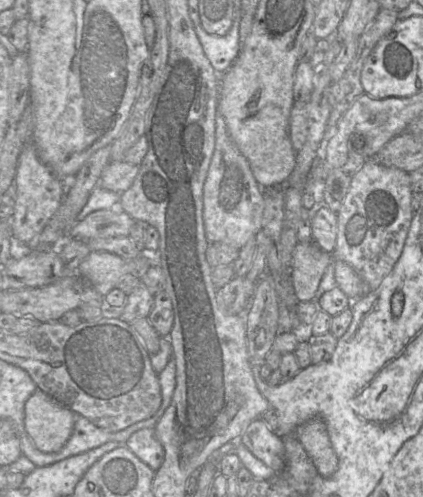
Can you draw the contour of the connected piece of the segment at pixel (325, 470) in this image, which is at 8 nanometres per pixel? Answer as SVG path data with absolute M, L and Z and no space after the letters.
M315 417L301 424L296 428L294 435L304 447L321 476L329 478L337 471L338 458L322 418Z

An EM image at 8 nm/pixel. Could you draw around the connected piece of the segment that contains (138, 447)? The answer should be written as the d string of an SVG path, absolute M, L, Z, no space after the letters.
M154 428L134 432L125 445L153 471L158 470L164 460L164 449L157 439Z

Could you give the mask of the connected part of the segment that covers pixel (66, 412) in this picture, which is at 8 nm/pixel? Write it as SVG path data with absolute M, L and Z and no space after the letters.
M40 389L25 403L25 430L44 453L60 451L71 436L74 423L75 413Z

